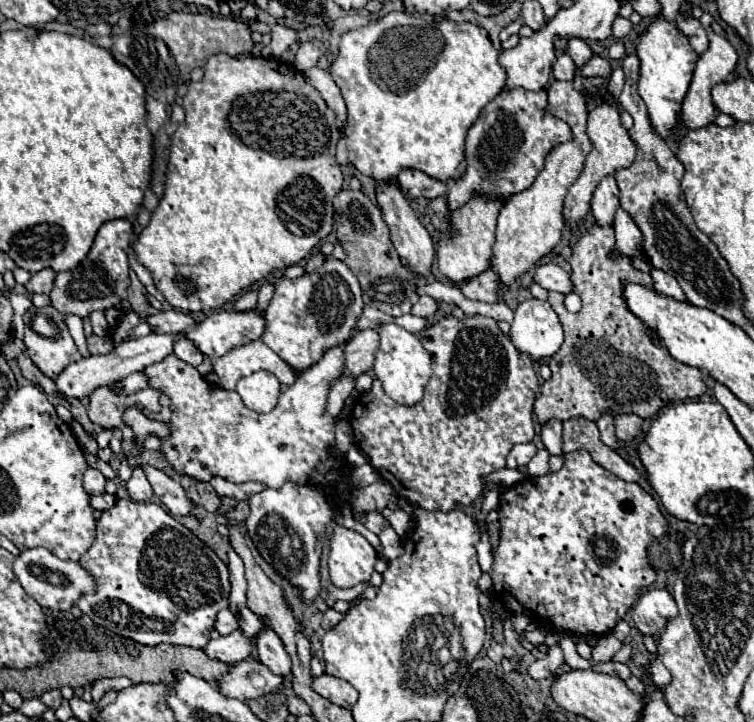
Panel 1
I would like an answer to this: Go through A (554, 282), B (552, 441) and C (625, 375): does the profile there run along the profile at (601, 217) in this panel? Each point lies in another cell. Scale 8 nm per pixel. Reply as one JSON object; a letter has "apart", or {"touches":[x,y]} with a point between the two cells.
{"A":"apart","B":"apart","C":{"touches":[603,225]}}

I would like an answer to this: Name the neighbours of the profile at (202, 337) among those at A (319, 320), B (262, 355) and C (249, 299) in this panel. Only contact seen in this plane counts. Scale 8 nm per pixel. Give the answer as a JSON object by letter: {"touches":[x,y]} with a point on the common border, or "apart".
{"A":{"touches":[264,327]},"B":{"touches":[236,347]},"C":{"touches":[242,311]}}

